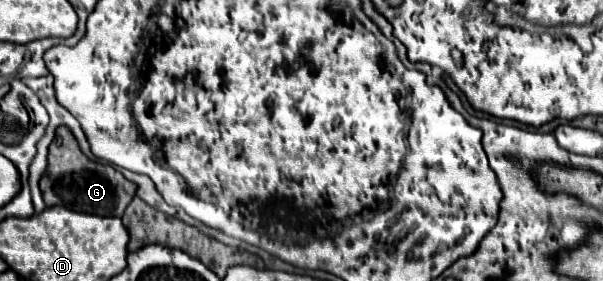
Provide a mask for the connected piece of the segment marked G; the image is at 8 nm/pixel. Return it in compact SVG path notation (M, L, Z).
M66 126L56 128L56 138L50 144L50 152L48 152L48 168L42 174L40 188L46 206L66 206L76 212L118 216L118 218L122 216L122 212L136 194L136 184L126 180L110 164L100 164L86 158Z

